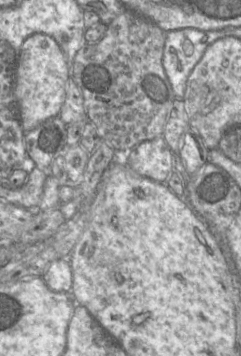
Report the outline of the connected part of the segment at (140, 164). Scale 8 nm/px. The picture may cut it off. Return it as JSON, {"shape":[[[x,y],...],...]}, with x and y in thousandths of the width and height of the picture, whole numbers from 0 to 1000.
{"shape":[[[672,382],[593,396],[519,438],[531,469],[639,511],[685,514],[718,480],[722,430]]]}

